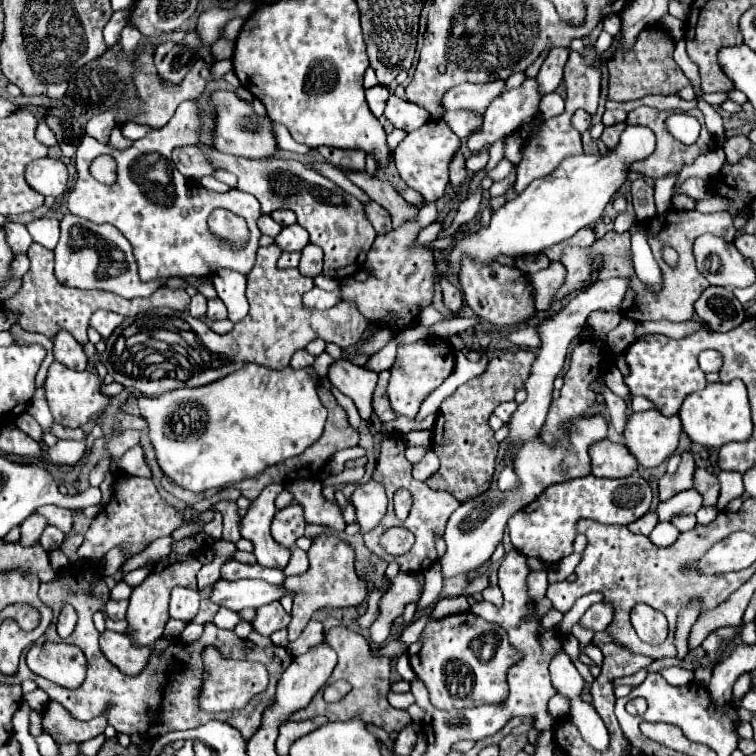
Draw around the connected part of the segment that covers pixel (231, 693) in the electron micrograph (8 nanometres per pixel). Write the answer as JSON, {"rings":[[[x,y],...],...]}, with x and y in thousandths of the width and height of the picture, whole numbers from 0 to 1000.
{"rings":[[[282,854],[269,860],[271,897],[263,919],[263,934],[274,942],[295,942],[295,939],[319,939],[324,931],[353,913],[356,892],[353,884],[343,876],[319,876],[319,873],[296,872]]]}

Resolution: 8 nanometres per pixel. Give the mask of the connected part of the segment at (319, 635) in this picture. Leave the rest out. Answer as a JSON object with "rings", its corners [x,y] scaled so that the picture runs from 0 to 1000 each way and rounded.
{"rings":[[[411,820],[411,823],[403,828],[403,833],[398,836],[398,841],[396,841],[390,849],[382,849],[382,852],[380,852],[380,860],[382,860],[388,868],[396,868],[396,865],[403,865],[403,860],[409,860],[411,854],[425,852],[425,849],[427,849],[427,825]]]}

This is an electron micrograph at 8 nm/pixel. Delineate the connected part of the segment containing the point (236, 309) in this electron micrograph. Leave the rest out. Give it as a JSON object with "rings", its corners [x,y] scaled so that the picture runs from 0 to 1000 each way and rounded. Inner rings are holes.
{"rings":[[[290,357],[279,364],[287,392],[303,410],[303,423],[316,426],[329,413],[324,394],[324,365],[308,357]]]}

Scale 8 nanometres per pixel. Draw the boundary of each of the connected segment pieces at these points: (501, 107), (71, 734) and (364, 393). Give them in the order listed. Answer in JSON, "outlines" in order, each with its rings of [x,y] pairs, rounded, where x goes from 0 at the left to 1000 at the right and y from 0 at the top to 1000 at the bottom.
{"outlines":[[[[694,106],[687,116],[660,124],[660,130],[647,138],[639,167],[618,183],[618,196],[631,204],[649,193],[657,183],[700,164],[713,148],[713,132],[716,127],[708,106]]],[[[65,929],[62,939],[57,942],[54,958],[57,968],[62,968],[75,984],[83,984],[83,981],[112,981],[136,971],[142,963],[142,950],[136,950],[134,944],[131,950],[123,950],[118,955],[104,955],[94,950],[94,944],[83,939],[83,934],[78,934],[75,929]]],[[[446,476],[435,487],[433,500],[438,503],[438,508],[443,508],[456,524],[462,524],[470,532],[478,556],[488,558],[493,550],[491,524],[499,508],[499,495],[485,487],[475,487],[459,476]]]]}

